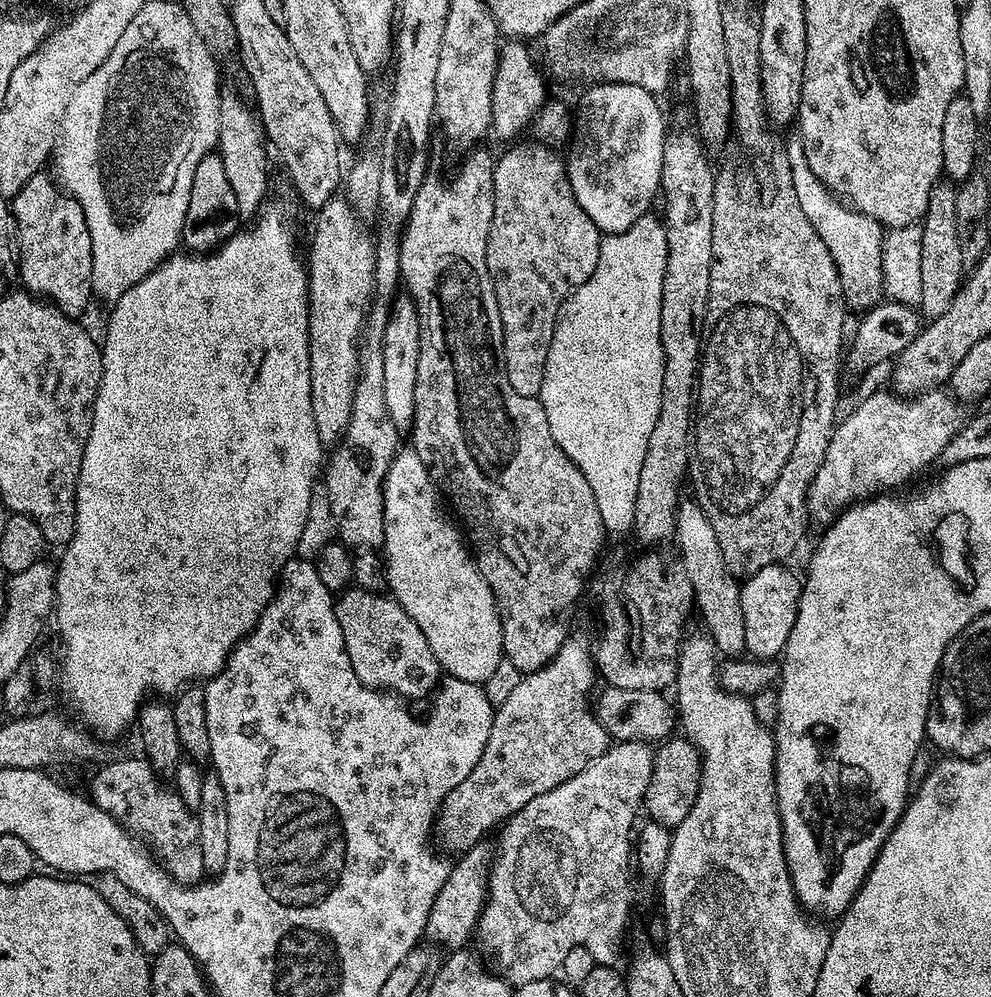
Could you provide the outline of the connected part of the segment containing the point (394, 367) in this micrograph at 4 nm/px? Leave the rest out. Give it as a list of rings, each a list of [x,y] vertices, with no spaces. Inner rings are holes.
[[[400,294],[388,309],[388,321],[382,346],[382,398],[386,398],[386,414],[394,422],[397,432],[411,433],[414,422],[414,386],[418,382],[418,354],[420,353],[420,315],[411,295]]]

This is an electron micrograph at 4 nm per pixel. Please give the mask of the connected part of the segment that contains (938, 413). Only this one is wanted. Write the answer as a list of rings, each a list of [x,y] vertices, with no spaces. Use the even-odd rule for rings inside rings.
[[[931,387],[912,395],[897,394],[895,391],[879,392],[873,390],[863,397],[864,401],[845,418],[837,423],[831,431],[824,457],[815,468],[807,483],[806,512],[820,523],[827,525],[833,519],[836,508],[843,509],[857,498],[868,498],[881,490],[890,490],[894,484],[911,478],[928,464],[928,459],[935,457],[950,442],[954,434],[963,426],[966,413],[959,408],[955,395],[947,391],[939,392],[939,387]]]

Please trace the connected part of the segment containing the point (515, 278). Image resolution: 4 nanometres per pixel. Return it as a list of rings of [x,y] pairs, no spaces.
[[[512,148],[495,161],[494,222],[486,242],[486,266],[494,282],[498,298],[498,314],[502,318],[504,335],[504,365],[510,386],[518,394],[539,397],[554,326],[560,317],[564,299],[576,285],[586,282],[598,266],[602,233],[586,210],[575,199],[575,192],[568,181],[568,170],[563,155],[548,148]]]

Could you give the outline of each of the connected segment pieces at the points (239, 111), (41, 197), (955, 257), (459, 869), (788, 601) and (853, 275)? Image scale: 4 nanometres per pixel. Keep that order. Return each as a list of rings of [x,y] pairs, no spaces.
[[[221,91],[216,148],[222,158],[222,166],[226,166],[226,178],[234,190],[236,215],[244,222],[259,217],[268,196],[268,154],[264,144],[266,135],[257,109],[251,103],[248,105],[238,93]]]
[[[37,174],[32,176],[11,197],[12,213],[18,226],[18,269],[20,280],[29,293],[35,294],[45,301],[51,302],[65,312],[67,316],[76,318],[88,308],[88,303],[94,300],[92,290],[92,239],[86,226],[86,214],[82,206],[72,195],[63,191],[51,175]]]
[[[942,180],[933,185],[927,210],[921,221],[922,249],[920,255],[921,302],[918,310],[929,321],[934,321],[949,309],[954,294],[964,277],[956,216],[956,188],[953,183]]]
[[[488,842],[475,844],[468,852],[459,857],[457,864],[453,863],[448,871],[446,882],[434,900],[432,913],[424,927],[424,936],[433,945],[441,949],[455,950],[463,948],[469,942],[468,935],[477,931],[480,922],[480,912],[483,911],[488,898],[488,874],[494,856],[493,845]]]
[[[783,563],[771,564],[765,568],[751,573],[743,581],[740,590],[740,601],[742,602],[742,618],[746,618],[746,644],[747,655],[758,660],[771,660],[779,657],[784,651],[786,642],[790,638],[790,630],[794,630],[794,622],[800,605],[800,589],[802,587],[801,577],[795,576],[790,569],[784,568]]]
[[[792,134],[792,137],[787,137],[786,143],[790,158],[790,174],[794,174],[794,194],[798,194],[798,202],[801,203],[806,218],[810,218],[814,230],[832,251],[844,287],[845,301],[849,305],[871,305],[879,297],[876,295],[881,295],[882,292],[885,229],[873,216],[867,216],[865,212],[849,206],[834,193],[829,192],[825,184],[814,174],[814,170],[810,170],[810,162],[806,162],[804,143],[799,135]]]

